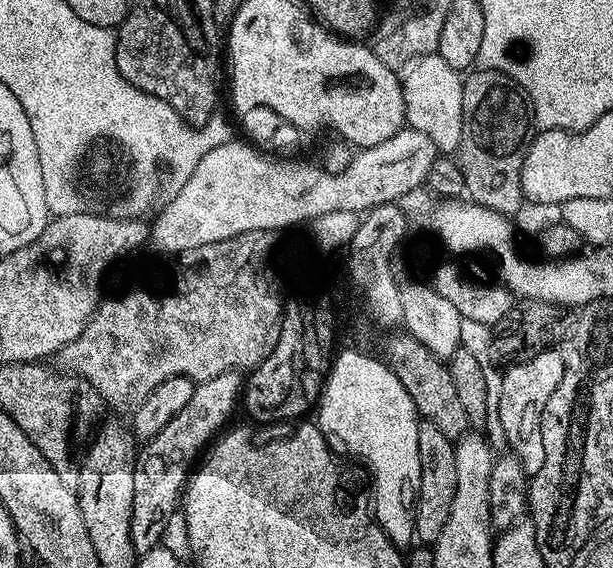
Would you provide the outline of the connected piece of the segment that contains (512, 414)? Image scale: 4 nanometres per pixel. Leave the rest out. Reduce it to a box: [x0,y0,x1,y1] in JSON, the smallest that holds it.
[498,348,565,475]

